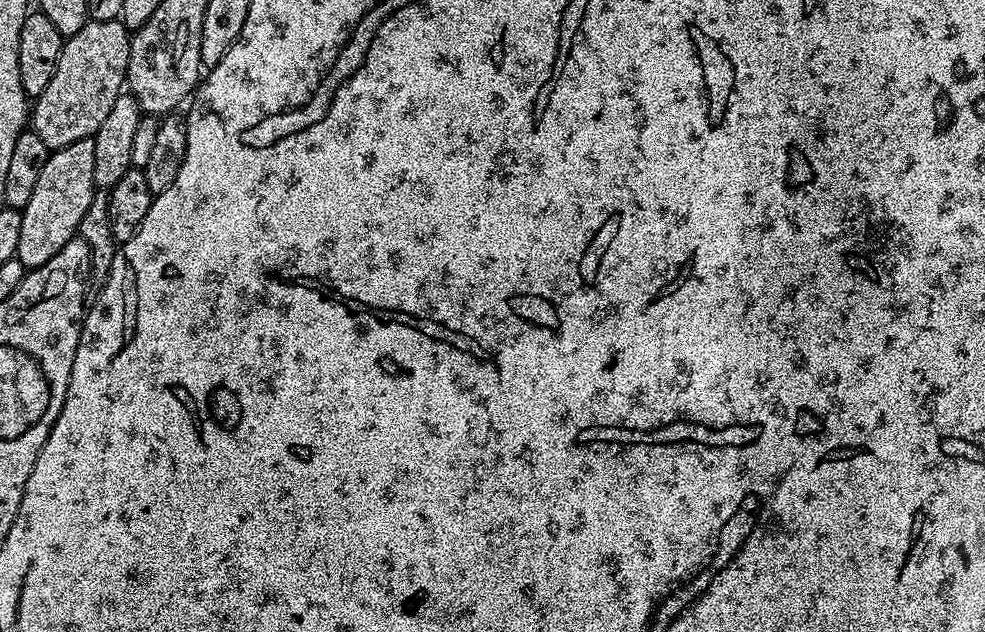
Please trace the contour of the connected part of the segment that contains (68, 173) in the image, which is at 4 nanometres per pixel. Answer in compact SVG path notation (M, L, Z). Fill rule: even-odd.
M82 138L82 142L70 142L70 146L62 146L55 149L49 155L46 166L42 166L42 174L38 177L38 183L34 185L34 194L30 202L22 210L22 230L18 237L18 250L16 259L22 262L26 270L31 270L50 262L66 242L70 242L80 231L82 214L90 210L90 202L98 191L94 182L94 142L92 138Z

